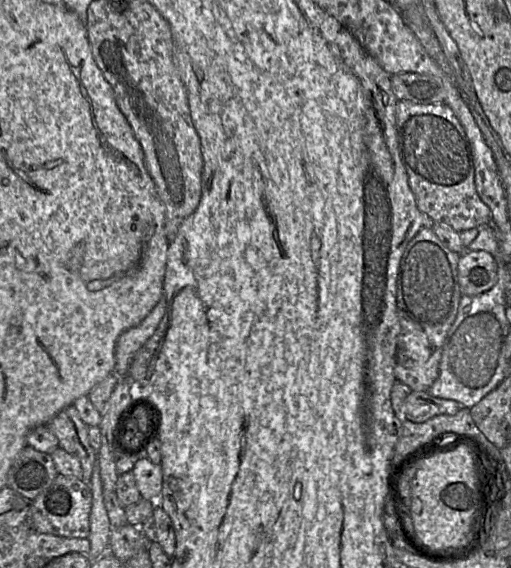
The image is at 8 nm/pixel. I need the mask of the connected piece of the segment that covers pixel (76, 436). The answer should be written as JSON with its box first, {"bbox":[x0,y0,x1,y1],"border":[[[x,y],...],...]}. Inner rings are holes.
{"bbox":[46,405,96,484],"border":[[[74,405],[56,414],[46,426],[55,435],[60,448],[75,456],[83,470],[83,480],[90,484],[96,453],[88,440],[88,426],[81,420]]]}

